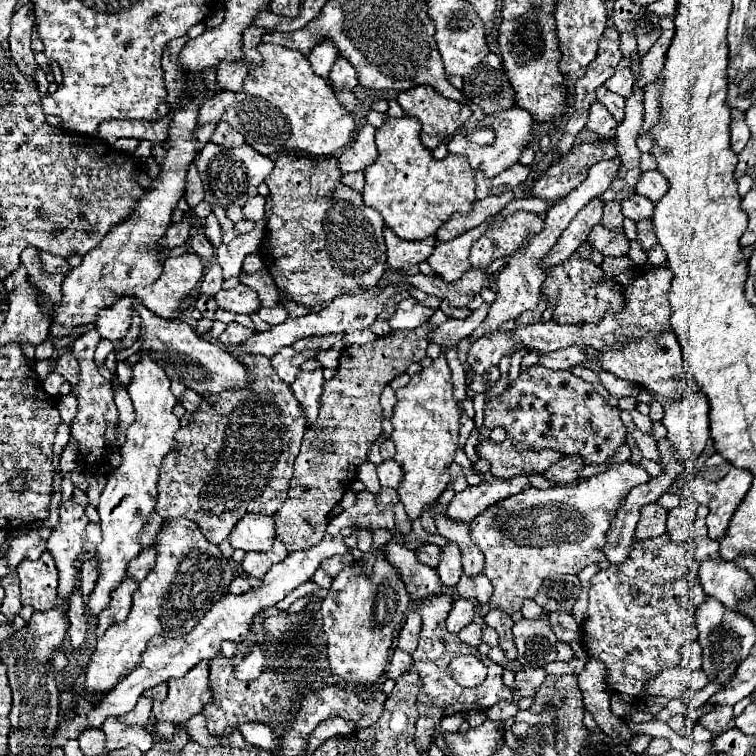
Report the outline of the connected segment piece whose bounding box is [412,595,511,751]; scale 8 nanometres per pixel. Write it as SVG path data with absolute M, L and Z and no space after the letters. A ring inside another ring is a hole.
M439 595L439 597L429 597L427 601L421 603L421 607L417 609L421 619L423 619L423 629L419 635L418 646L412 654L413 664L417 668L421 681L425 681L423 691L417 697L417 707L419 707L419 719L417 719L417 733L415 733L415 743L417 749L423 751L423 737L431 737L433 735L433 725L437 725L437 721L445 715L453 715L453 713L467 713L467 711L485 711L489 707L493 707L499 701L511 699L511 691L503 685L501 675L503 675L503 667L493 663L487 656L479 655L477 648L469 647L465 643L459 641L457 635L449 633L445 627L445 619L451 611L451 603L453 599L447 595ZM457 655L475 655L489 669L489 675L485 679L485 683L481 683L479 687L459 687L447 673L447 665L453 657Z

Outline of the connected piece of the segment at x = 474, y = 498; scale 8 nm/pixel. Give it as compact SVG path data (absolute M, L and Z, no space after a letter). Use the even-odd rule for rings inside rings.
M519 473L511 479L493 477L491 481L483 481L481 485L467 487L465 491L455 493L453 501L449 503L447 517L457 523L467 523L475 515L479 515L479 511L487 509L487 505L493 505L505 497L511 497L511 495L521 493L523 489L531 487L531 483L529 483L531 477L533 477L533 473Z

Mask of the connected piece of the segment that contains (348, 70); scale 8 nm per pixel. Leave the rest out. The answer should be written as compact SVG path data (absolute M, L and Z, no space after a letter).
M341 55L337 57L337 61L329 73L329 79L331 79L331 85L337 89L353 89L359 83L353 65L347 59L343 59Z

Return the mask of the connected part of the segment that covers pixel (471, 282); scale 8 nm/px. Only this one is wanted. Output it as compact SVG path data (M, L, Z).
M471 267L457 283L447 283L441 277L429 277L423 273L413 275L413 277L403 277L397 271L385 271L383 279L385 281L405 279L409 285L413 285L429 295L447 299L449 305L453 305L453 307L467 307L473 295L479 295L485 287L493 287L493 275L489 275L485 269L479 269L479 267Z

